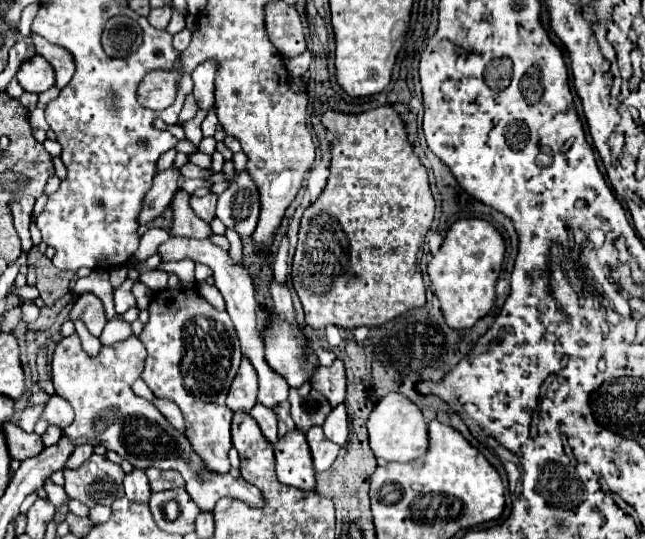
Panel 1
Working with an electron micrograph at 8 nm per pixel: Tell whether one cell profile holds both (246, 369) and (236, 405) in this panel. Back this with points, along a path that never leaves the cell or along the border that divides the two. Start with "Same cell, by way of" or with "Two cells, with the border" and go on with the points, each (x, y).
Same cell, by way of (249, 400)

